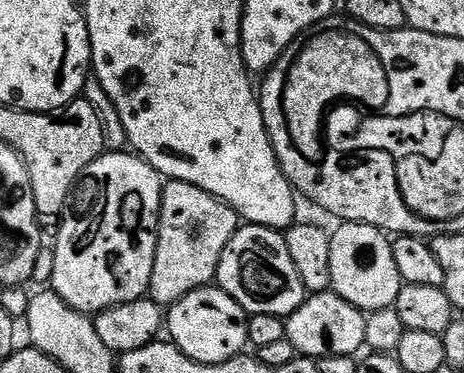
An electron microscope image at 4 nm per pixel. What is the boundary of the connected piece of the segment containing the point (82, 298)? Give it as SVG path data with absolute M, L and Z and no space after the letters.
M110 150L103 153L85 170L84 175L77 180L75 184L75 196L77 200L73 203L73 219L65 219L61 223L61 228L57 231L57 240L53 243L53 272L50 273L49 279L51 289L65 302L66 307L71 308L74 313L81 311L90 311L96 313L106 311L109 307L123 305L124 303L133 303L136 299L143 299L149 293L149 281L151 279L151 269L153 268L153 258L157 248L157 224L161 214L161 192L163 190L163 177L150 165L146 159L141 158L136 153L124 155L121 151Z

